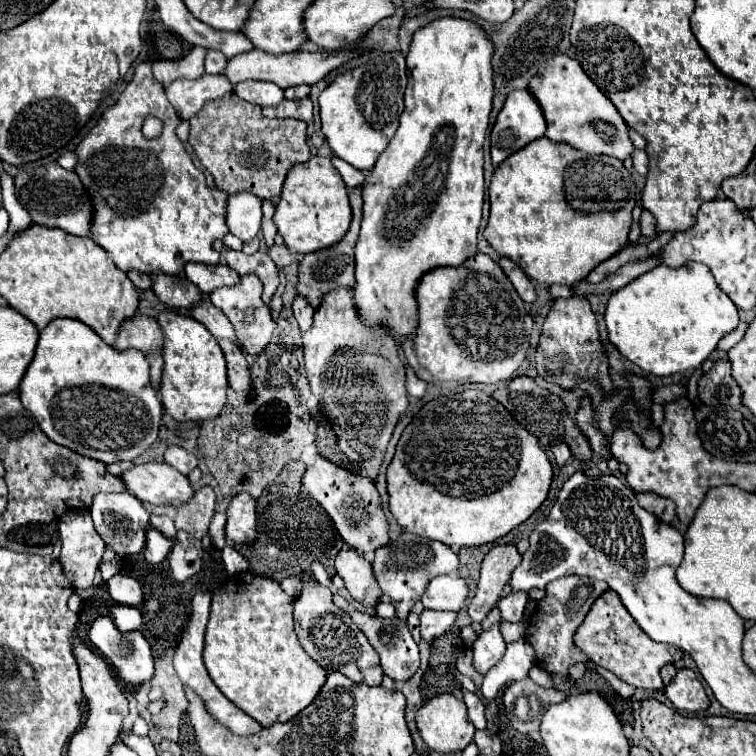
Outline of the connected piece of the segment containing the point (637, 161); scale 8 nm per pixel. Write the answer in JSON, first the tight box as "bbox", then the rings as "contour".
{"bbox":[632,151,648,177],"contour":[[[634,151],[634,155],[632,155],[632,161],[634,161],[634,169],[642,175],[642,177],[646,177],[648,175],[648,155],[646,155],[646,151]]]}

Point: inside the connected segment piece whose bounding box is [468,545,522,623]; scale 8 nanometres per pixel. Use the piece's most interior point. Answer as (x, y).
(501, 560)

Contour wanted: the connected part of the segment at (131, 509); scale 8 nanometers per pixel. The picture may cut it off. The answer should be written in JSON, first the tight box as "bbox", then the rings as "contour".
{"bbox":[90,491,150,559],"contour":[[[122,491],[122,493],[98,493],[94,497],[94,501],[92,501],[90,513],[92,513],[94,529],[104,539],[106,547],[116,553],[118,559],[124,559],[124,557],[130,557],[130,555],[138,555],[144,549],[146,531],[150,527],[150,521],[148,521],[150,515],[142,507],[140,499],[136,499],[128,491]]]}

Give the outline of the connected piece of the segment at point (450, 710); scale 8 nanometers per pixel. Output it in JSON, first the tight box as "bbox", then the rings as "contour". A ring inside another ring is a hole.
{"bbox":[416,695,476,755],"contour":[[[438,695],[416,711],[416,727],[424,743],[446,755],[462,751],[472,743],[476,727],[466,715],[464,701],[452,695]]]}

